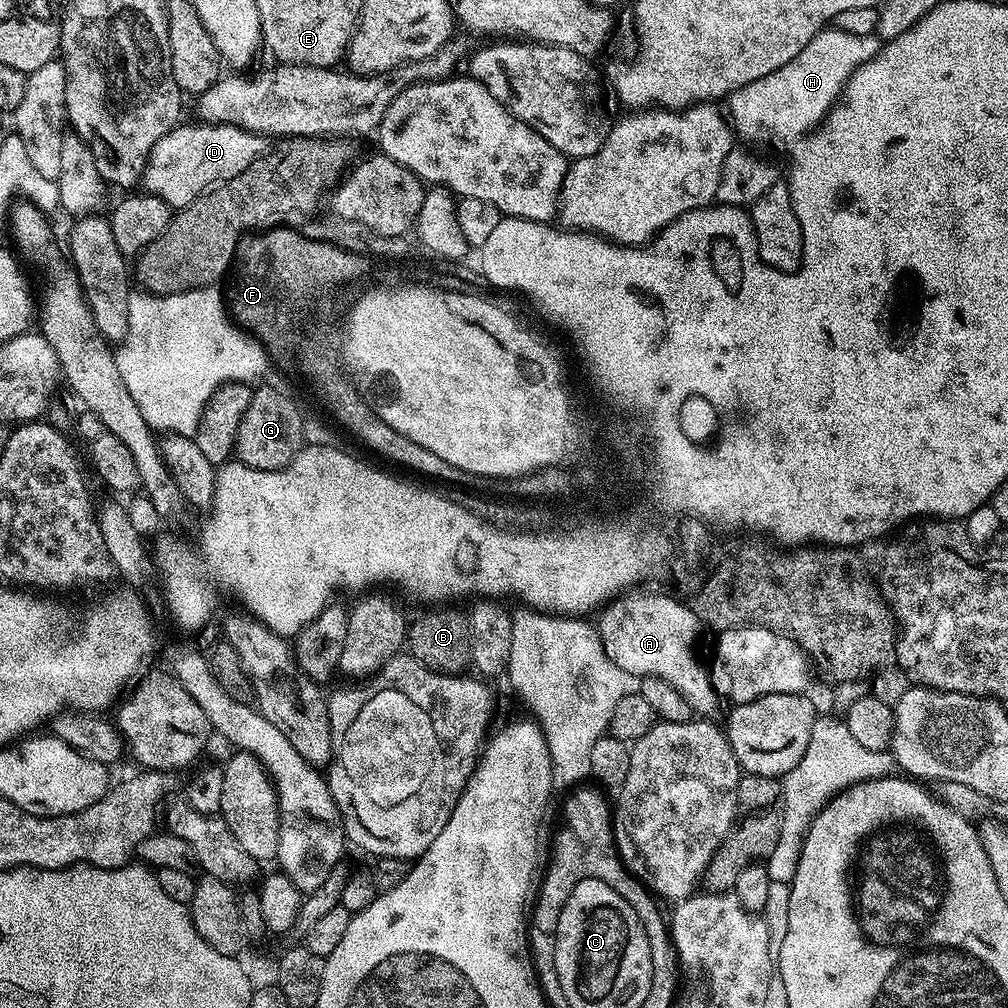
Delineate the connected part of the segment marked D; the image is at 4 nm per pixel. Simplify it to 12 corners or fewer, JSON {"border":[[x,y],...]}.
{"border":[[185,123],[144,163],[143,191],[179,210],[261,155],[261,137]]}

